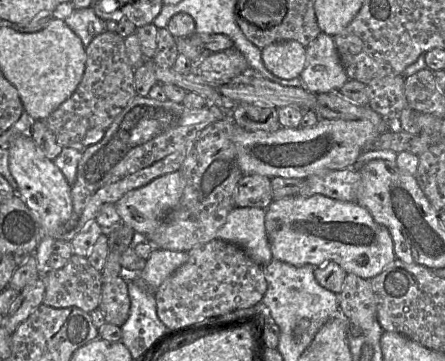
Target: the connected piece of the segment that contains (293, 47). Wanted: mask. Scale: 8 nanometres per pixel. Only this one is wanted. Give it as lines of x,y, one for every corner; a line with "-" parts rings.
294,40
278,41
262,49
262,61
276,77
294,79
305,68
306,48

